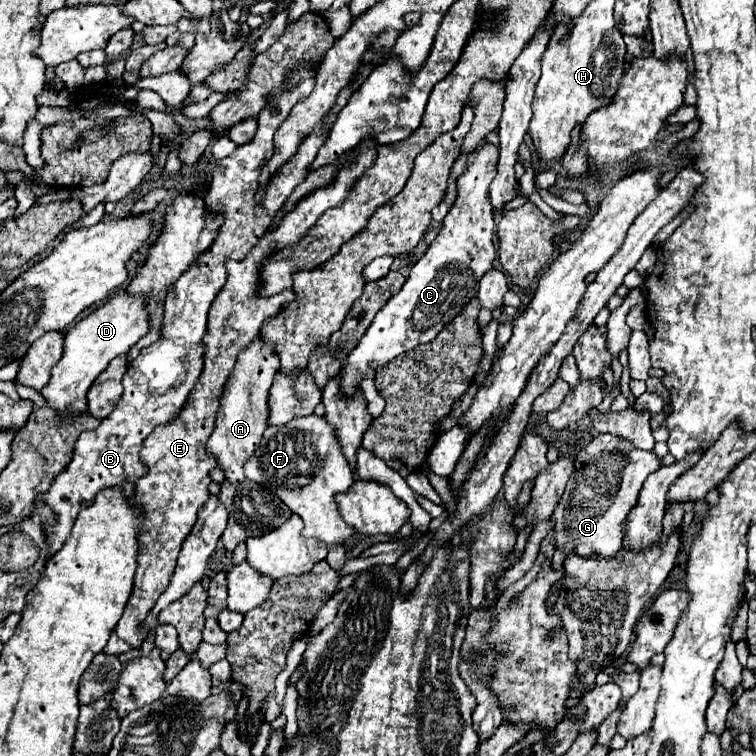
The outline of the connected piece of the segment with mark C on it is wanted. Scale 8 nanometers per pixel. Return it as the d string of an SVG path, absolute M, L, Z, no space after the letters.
M485 140L479 150L469 154L465 172L457 178L457 200L445 216L439 236L411 268L403 288L387 300L357 348L347 356L347 362L341 368L339 388L343 398L351 398L361 390L361 382L369 370L379 372L397 356L419 344L431 342L465 308L465 304L477 296L479 280L493 268L495 260L495 220L487 190L497 174L497 158L499 146L491 140Z

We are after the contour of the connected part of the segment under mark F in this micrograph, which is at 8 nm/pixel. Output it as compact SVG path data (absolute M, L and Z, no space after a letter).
M315 414L295 418L283 426L269 426L261 446L245 464L245 476L259 486L275 492L305 522L303 536L311 536L333 550L337 546L355 546L355 530L347 526L335 504L335 496L351 488L353 472L343 458L335 430Z

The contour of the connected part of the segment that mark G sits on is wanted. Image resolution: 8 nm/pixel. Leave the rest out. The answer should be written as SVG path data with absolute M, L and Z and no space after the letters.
M595 436L577 452L575 472L569 476L565 494L553 512L555 548L559 548L565 556L581 556L585 560L597 556L609 558L619 552L623 540L623 522L637 504L643 482L649 474L659 470L659 466L661 462L655 452L639 450L619 436Z

